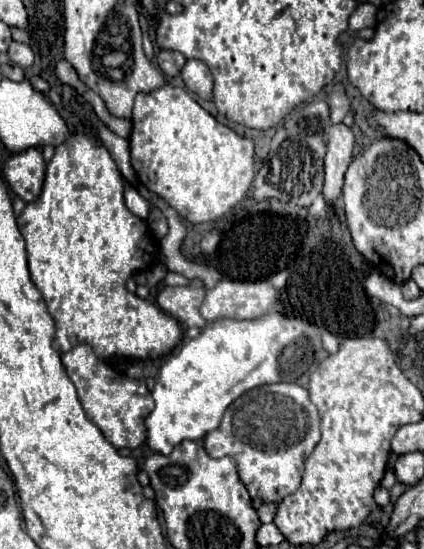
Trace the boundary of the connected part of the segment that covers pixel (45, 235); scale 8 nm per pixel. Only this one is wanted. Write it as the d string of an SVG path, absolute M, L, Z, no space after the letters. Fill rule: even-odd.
M77 128L71 140L55 148L53 160L47 164L43 192L35 202L29 202L17 218L19 232L27 242L27 262L31 280L47 304L55 320L54 346L59 352L71 350L75 344L89 344L99 358L113 354L141 360L155 360L171 352L183 338L183 330L173 316L163 314L159 306L127 292L127 278L151 266L157 260L157 246L147 246L147 223L131 214L123 200L123 180L105 146L99 146L85 128Z

